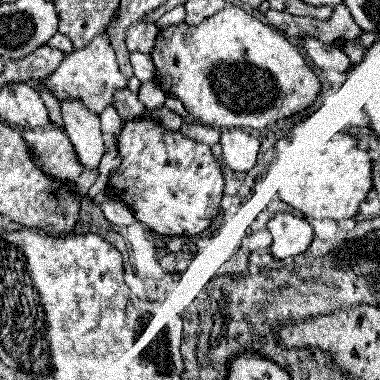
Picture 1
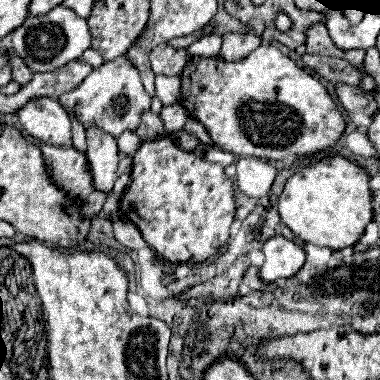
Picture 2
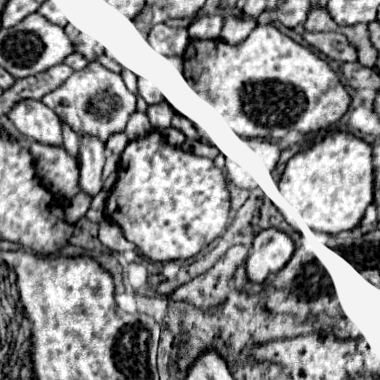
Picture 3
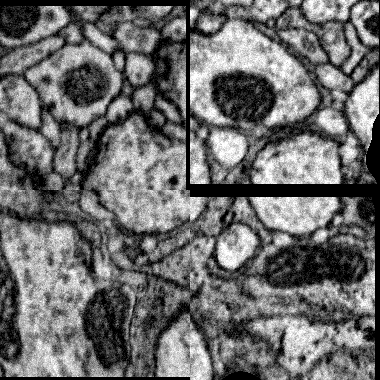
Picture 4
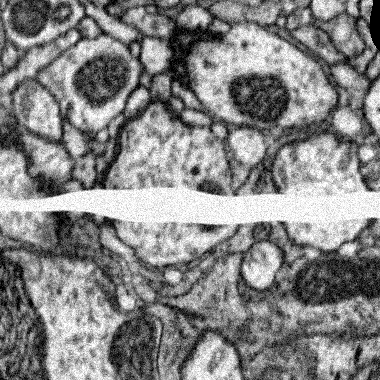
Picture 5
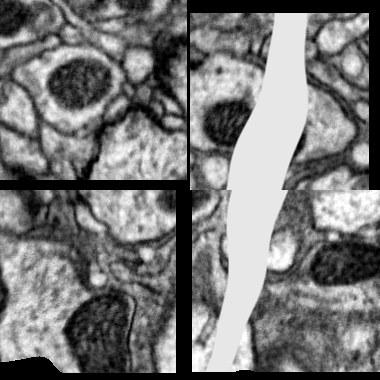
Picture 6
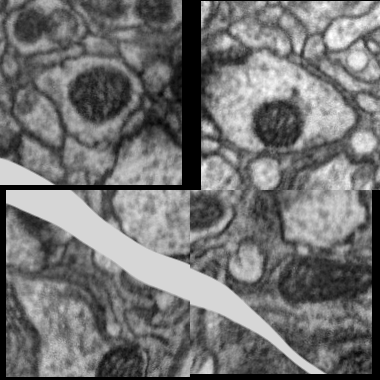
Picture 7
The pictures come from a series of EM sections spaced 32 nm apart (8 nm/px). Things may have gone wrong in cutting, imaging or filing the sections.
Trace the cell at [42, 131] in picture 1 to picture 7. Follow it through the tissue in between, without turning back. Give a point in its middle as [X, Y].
[35, 159]

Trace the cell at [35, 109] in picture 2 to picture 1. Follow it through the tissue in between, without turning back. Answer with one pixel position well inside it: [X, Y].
[18, 103]

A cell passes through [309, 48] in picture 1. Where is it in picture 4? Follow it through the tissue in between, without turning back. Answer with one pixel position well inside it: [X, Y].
[332, 77]

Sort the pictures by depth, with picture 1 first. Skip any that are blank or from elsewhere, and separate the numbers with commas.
1, 2, 3, 4, 5, 6, 7

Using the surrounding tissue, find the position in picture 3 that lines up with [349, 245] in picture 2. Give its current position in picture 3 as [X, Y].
[346, 228]

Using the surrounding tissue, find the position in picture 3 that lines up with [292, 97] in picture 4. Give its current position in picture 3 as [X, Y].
[325, 101]

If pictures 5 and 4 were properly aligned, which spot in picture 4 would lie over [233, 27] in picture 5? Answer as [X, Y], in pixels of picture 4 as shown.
[222, 27]

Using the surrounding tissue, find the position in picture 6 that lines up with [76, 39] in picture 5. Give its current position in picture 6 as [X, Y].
[54, 43]

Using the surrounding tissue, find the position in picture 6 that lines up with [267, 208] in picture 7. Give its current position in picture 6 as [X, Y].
[300, 202]

